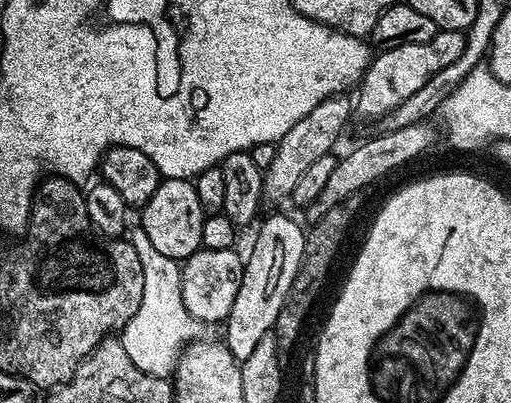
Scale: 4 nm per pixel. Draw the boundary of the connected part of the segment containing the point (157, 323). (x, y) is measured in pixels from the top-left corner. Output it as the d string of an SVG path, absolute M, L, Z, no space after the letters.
M144 241L134 242L133 248L143 265L143 301L135 317L121 328L119 338L123 349L127 349L127 357L143 373L169 377L177 370L181 352L198 338L199 324L187 311L187 305L183 305L181 263L176 259L160 259L155 245Z

